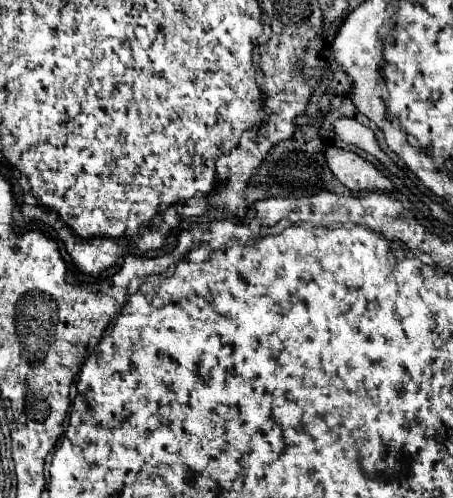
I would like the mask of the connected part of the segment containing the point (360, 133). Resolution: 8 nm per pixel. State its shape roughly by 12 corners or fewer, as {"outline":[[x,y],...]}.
{"outline":[[337,119],[341,141],[377,157],[387,169],[399,167],[383,153],[375,133],[355,119]]}

